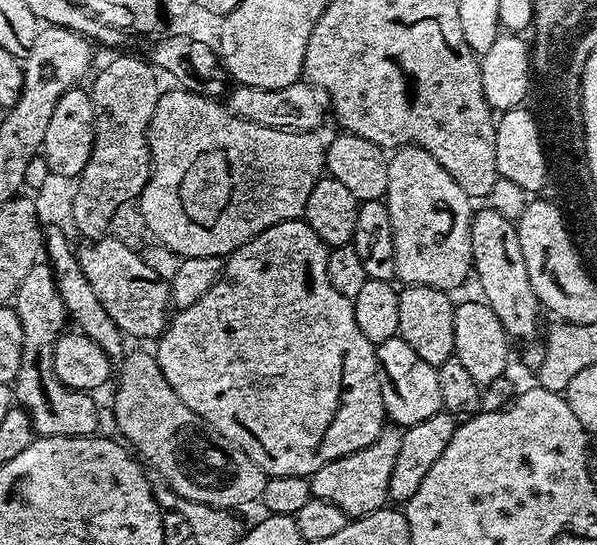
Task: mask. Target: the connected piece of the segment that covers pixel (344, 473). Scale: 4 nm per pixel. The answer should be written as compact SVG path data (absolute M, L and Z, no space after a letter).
M386 426L381 429L379 438L355 454L335 458L308 477L309 490L314 500L331 502L339 506L343 514L350 518L370 516L375 510L386 507L391 486L391 470L395 470L395 461L399 458L399 446L403 442L403 431L397 426Z

